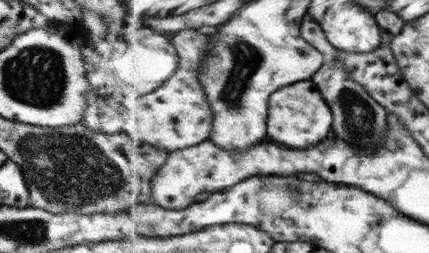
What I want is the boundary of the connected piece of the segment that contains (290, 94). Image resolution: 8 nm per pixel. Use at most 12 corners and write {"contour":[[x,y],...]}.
{"contour":[[313,81],[270,97],[268,140],[307,149],[333,110]]}

